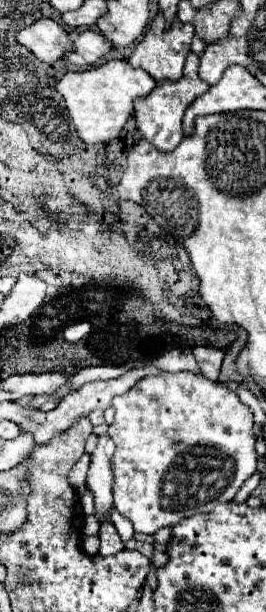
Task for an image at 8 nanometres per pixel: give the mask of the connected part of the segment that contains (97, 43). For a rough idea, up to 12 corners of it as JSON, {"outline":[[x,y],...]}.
{"outline":[[84,31],[68,59],[94,65],[112,49],[98,31]]}

